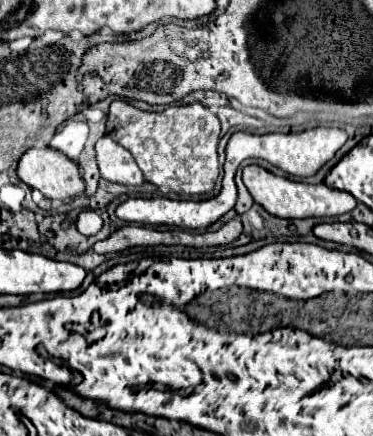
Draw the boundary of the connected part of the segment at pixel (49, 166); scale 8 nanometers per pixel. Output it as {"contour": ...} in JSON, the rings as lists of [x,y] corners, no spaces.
{"contour":[[[51,147],[27,149],[19,159],[17,175],[31,189],[39,189],[47,199],[67,201],[85,191],[79,165]]]}

